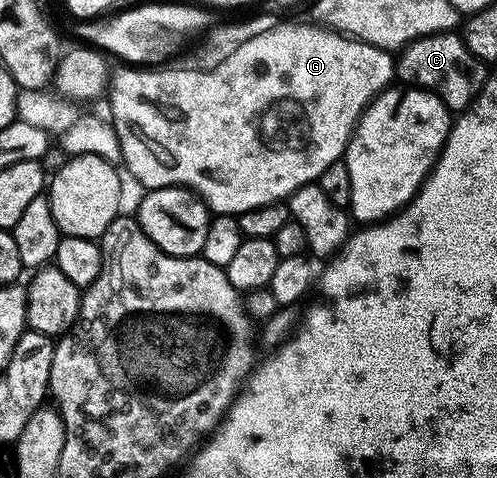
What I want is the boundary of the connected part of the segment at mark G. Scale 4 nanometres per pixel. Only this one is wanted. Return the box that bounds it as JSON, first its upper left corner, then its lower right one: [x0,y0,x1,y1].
[109,21,396,217]

